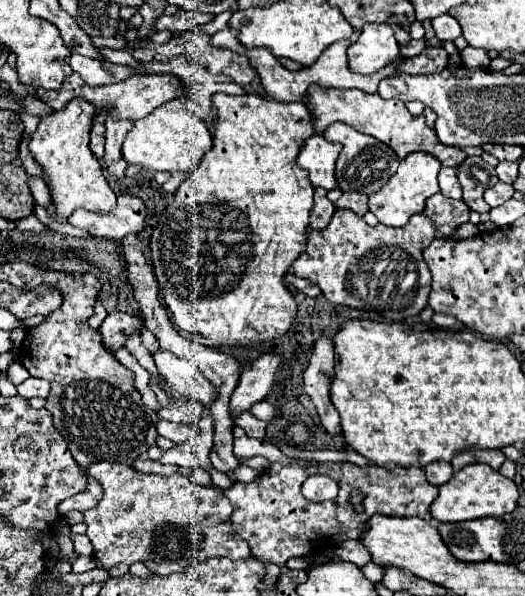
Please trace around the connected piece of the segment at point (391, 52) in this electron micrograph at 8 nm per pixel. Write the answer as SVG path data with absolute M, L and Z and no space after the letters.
M367 24L361 30L359 40L347 50L351 70L359 74L373 74L385 68L399 54L397 40L391 26Z

